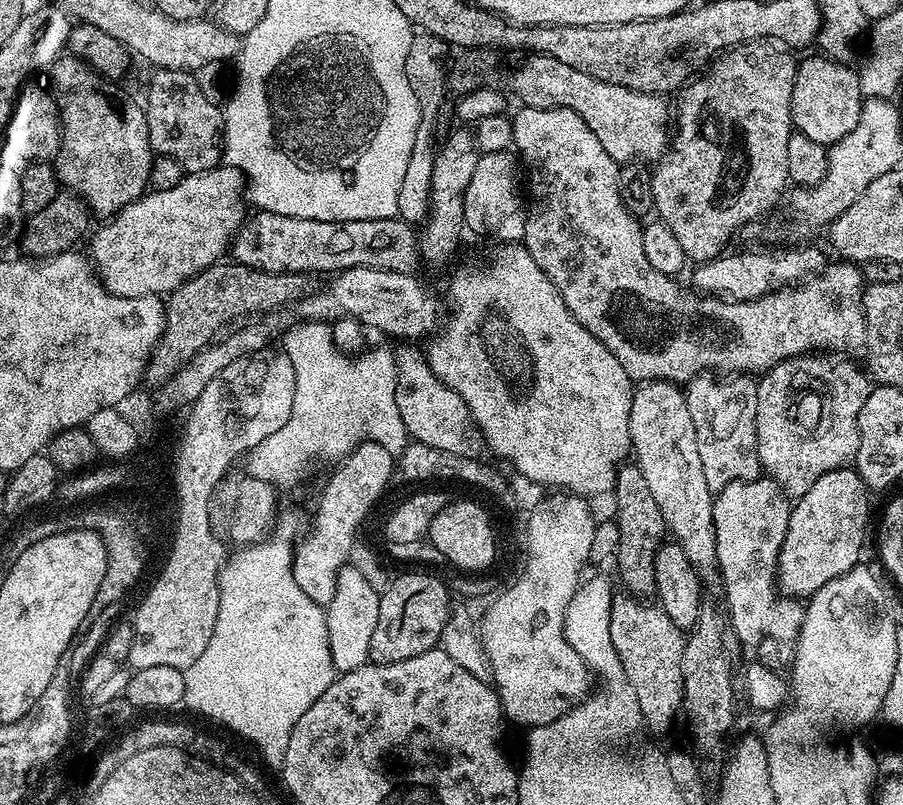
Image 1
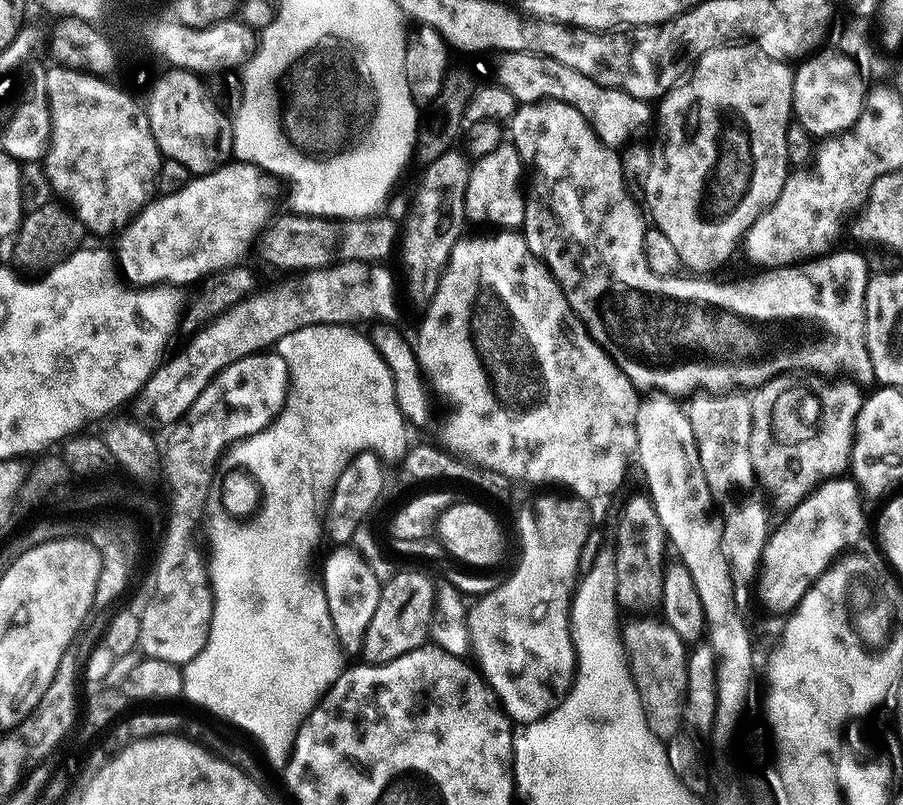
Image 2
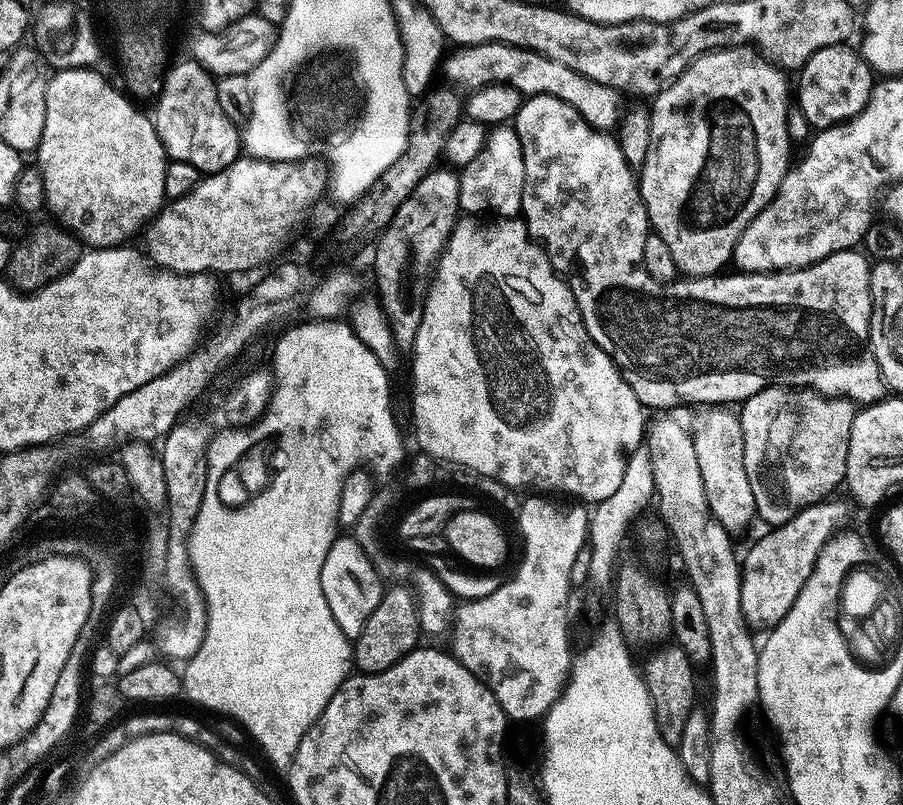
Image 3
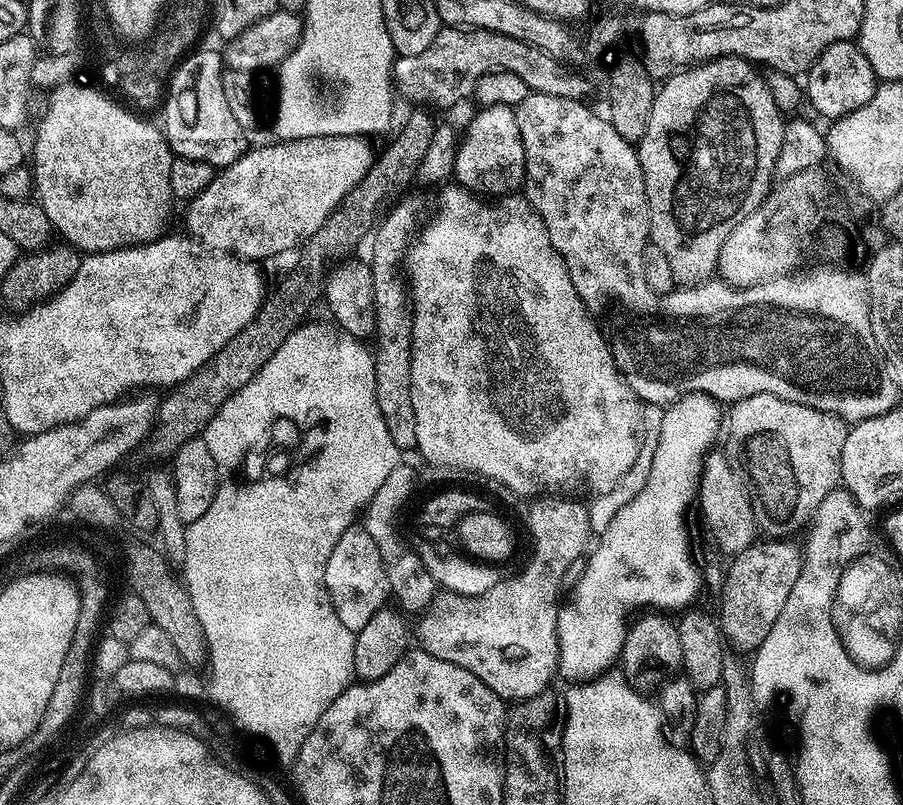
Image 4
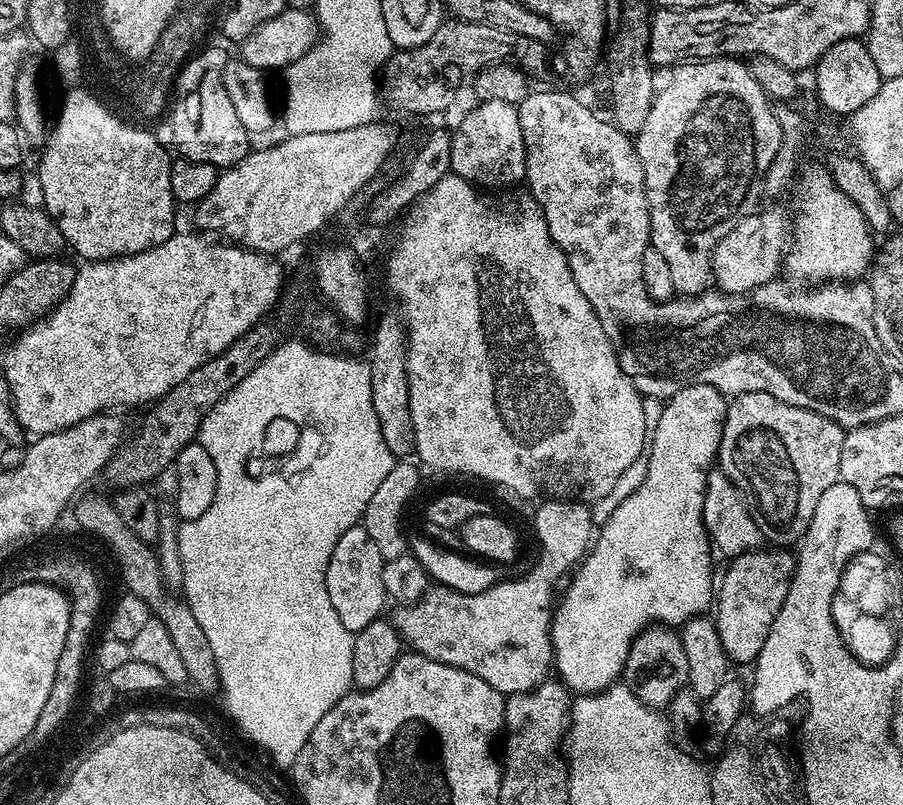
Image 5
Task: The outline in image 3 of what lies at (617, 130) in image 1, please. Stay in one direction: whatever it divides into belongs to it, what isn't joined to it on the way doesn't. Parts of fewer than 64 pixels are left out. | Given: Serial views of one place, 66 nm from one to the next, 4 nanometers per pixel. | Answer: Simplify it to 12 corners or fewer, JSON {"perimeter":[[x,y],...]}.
{"perimeter":[[474,44],[445,59],[468,90],[512,84],[612,130],[621,93],[534,50]]}

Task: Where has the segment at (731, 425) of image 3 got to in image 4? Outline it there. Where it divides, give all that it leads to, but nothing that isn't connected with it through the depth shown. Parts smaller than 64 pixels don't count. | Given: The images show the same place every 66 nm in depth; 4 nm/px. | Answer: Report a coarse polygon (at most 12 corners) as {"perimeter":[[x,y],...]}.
{"perimeter":[[709,451],[698,503],[731,558],[757,543],[737,465]]}

